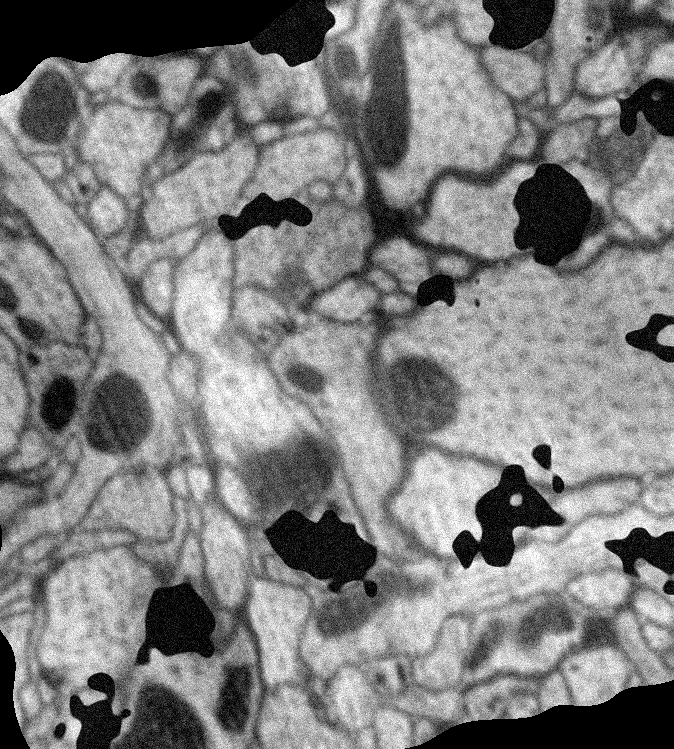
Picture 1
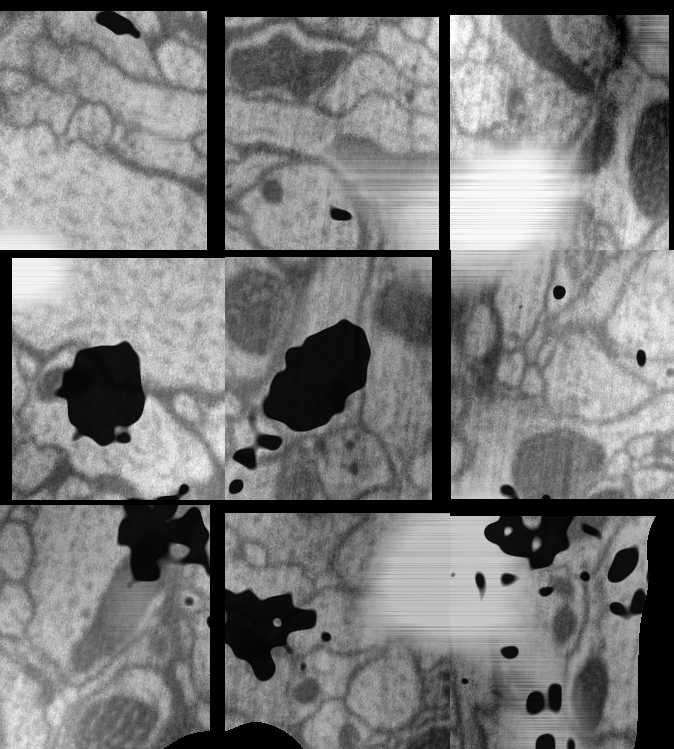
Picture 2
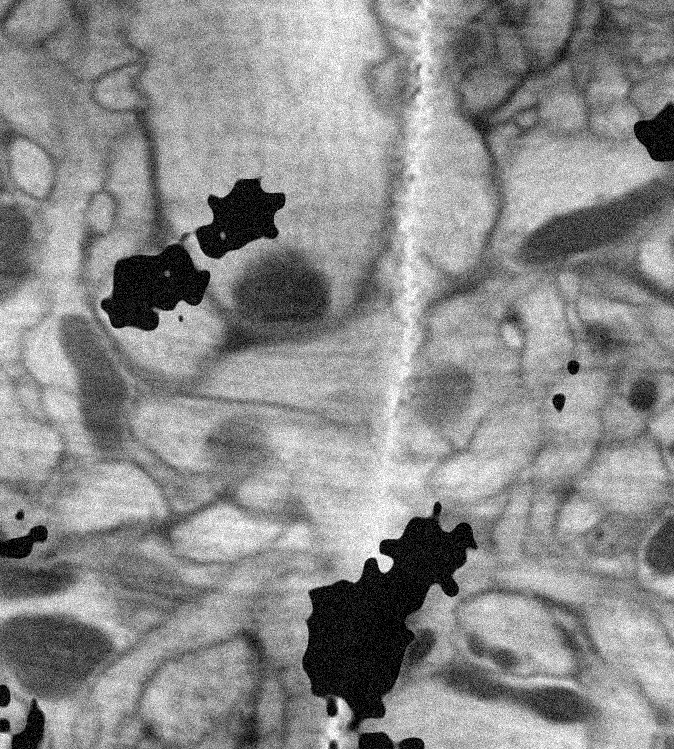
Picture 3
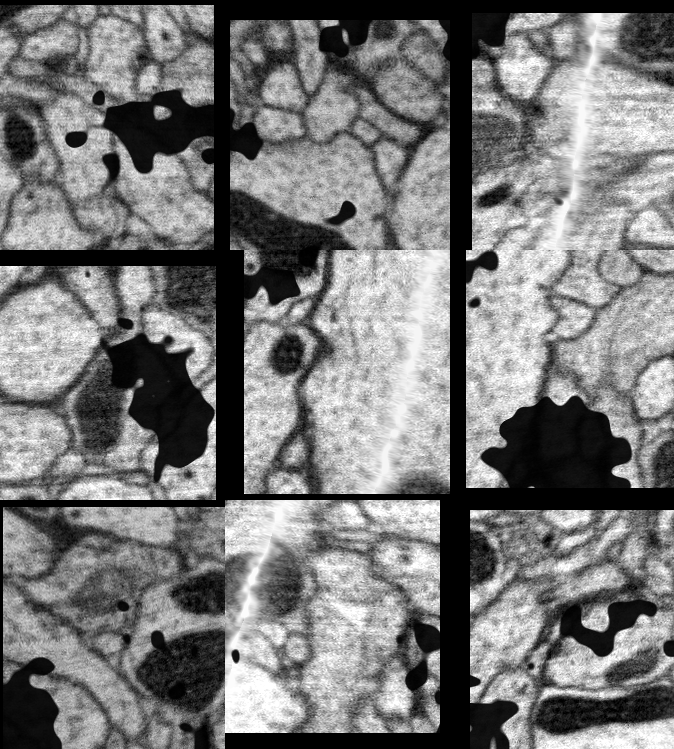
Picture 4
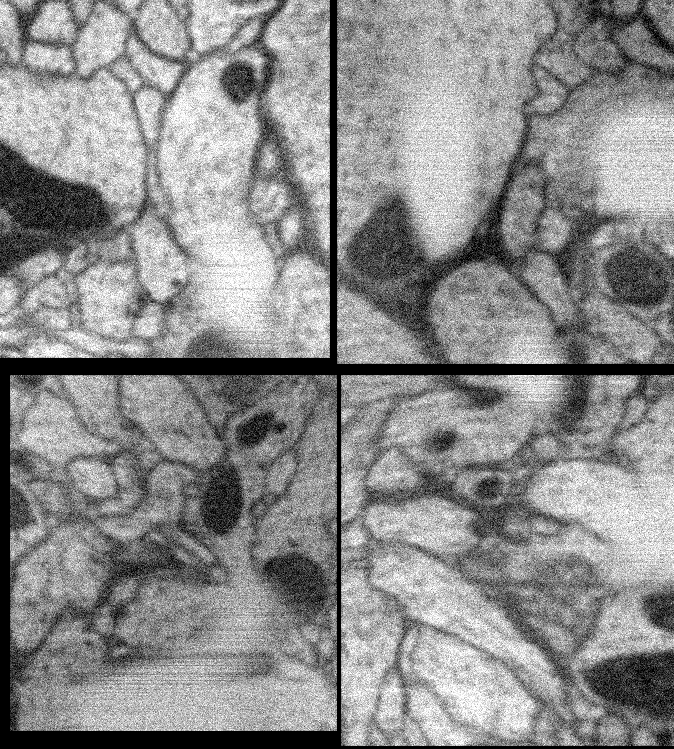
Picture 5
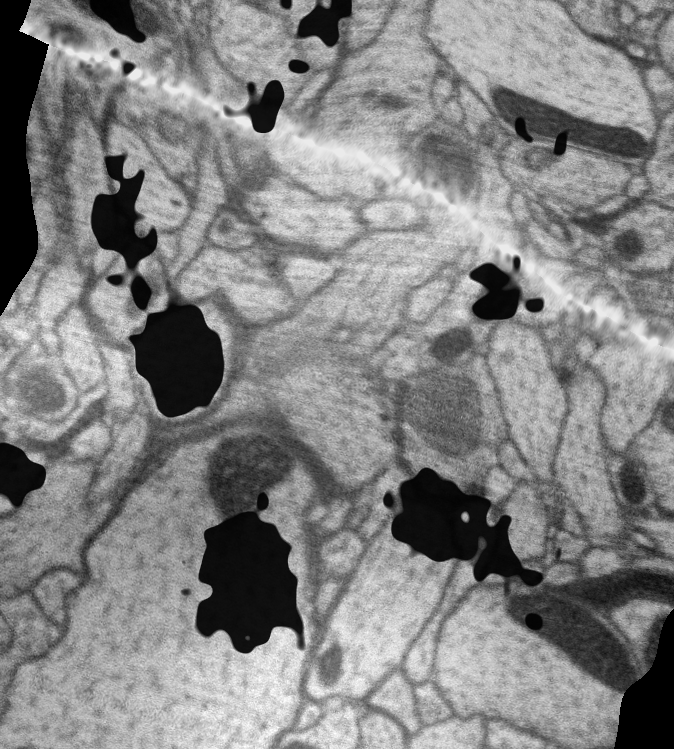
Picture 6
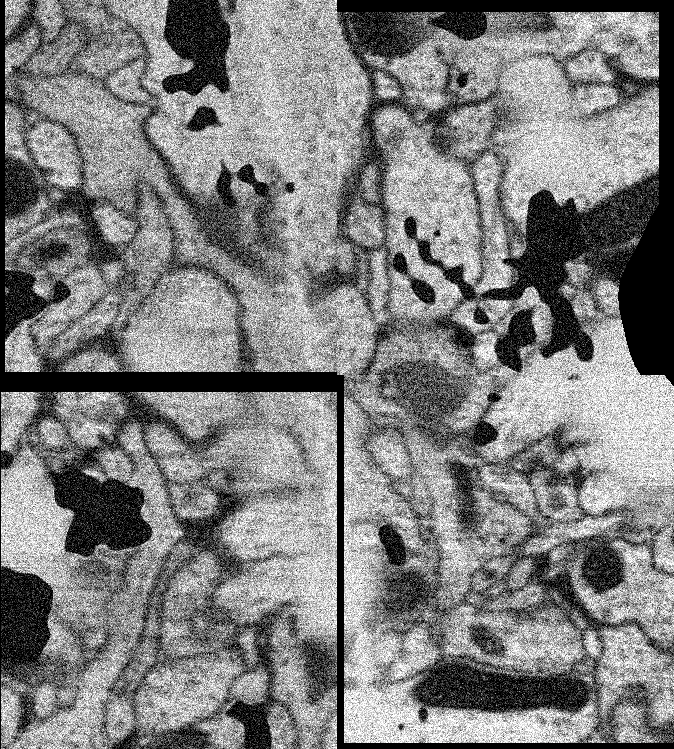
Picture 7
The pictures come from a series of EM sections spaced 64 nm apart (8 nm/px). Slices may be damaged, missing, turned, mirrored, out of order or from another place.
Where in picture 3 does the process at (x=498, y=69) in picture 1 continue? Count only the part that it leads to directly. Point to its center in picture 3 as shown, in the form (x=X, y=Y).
(x=561, y=109)

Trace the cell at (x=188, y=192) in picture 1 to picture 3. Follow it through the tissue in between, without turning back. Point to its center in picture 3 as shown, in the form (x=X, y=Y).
(x=572, y=427)

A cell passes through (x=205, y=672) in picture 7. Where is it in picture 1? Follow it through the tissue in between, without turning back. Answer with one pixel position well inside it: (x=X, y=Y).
(x=189, y=731)

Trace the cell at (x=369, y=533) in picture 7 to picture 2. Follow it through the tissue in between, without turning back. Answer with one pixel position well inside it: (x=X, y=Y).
(x=509, y=368)

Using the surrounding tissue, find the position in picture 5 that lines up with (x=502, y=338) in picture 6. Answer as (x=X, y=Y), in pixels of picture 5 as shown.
(x=204, y=447)

